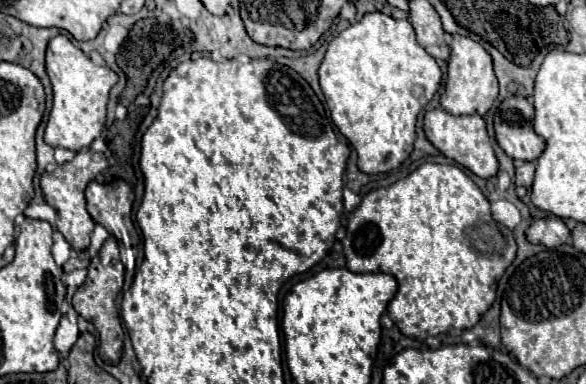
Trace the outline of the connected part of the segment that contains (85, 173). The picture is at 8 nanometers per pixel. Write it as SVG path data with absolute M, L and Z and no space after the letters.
M79 150L71 162L65 162L57 166L53 172L45 172L41 176L41 190L45 196L45 202L57 212L57 230L65 236L65 240L71 244L73 250L85 250L89 244L91 228L95 226L93 218L89 216L85 208L85 186L107 168L107 160L99 152L91 150Z

